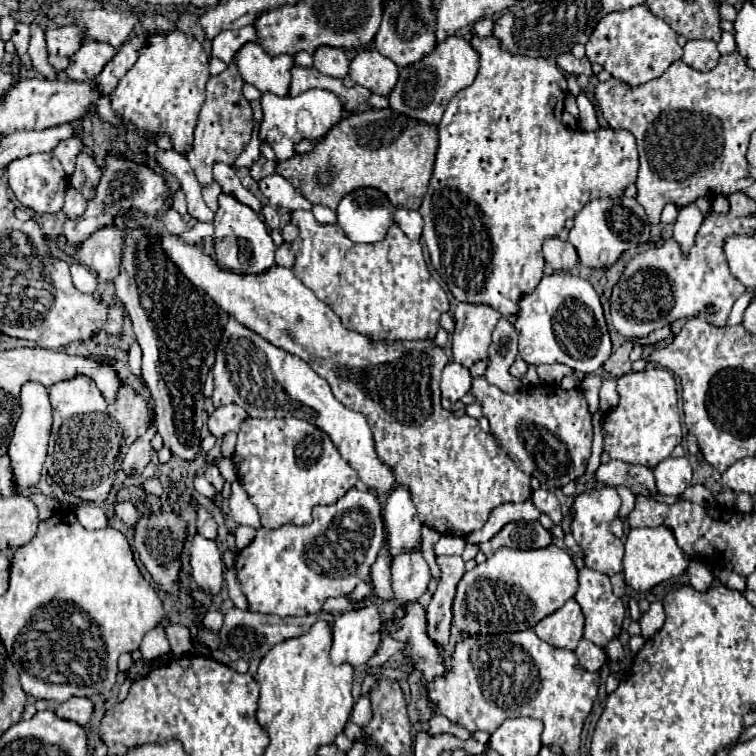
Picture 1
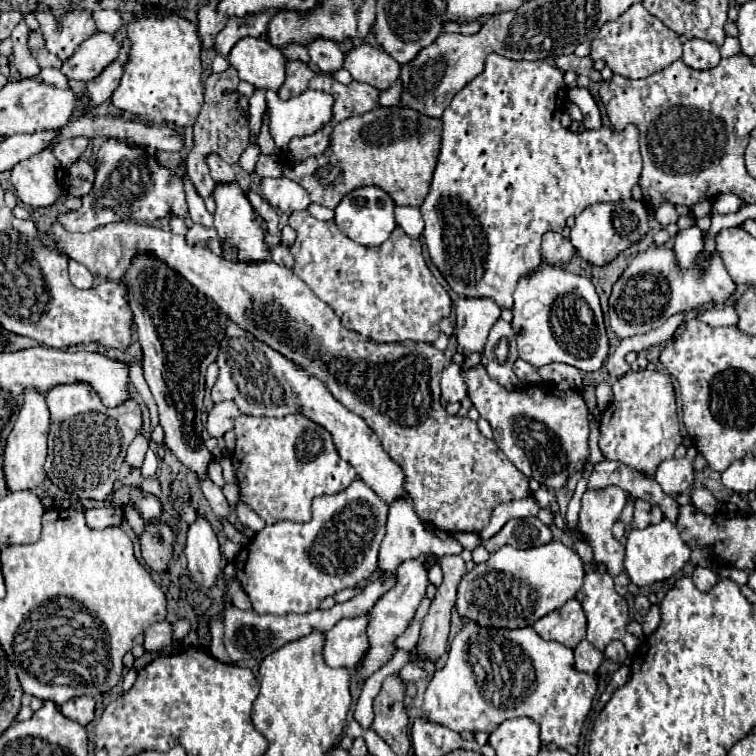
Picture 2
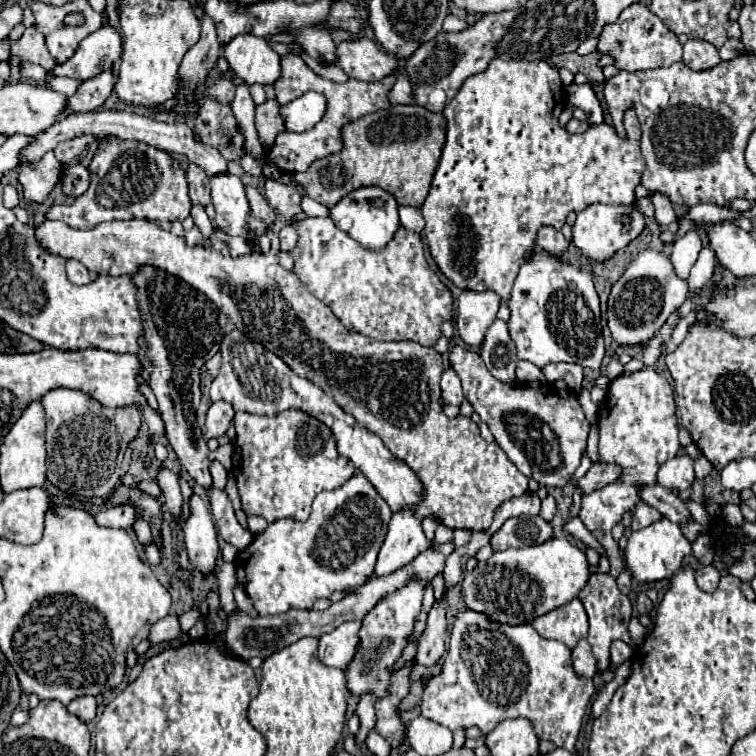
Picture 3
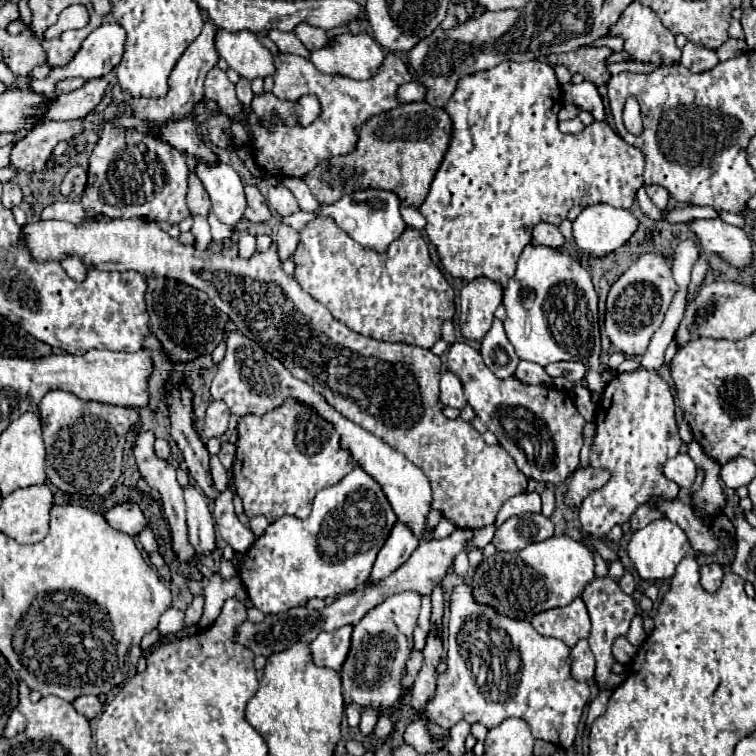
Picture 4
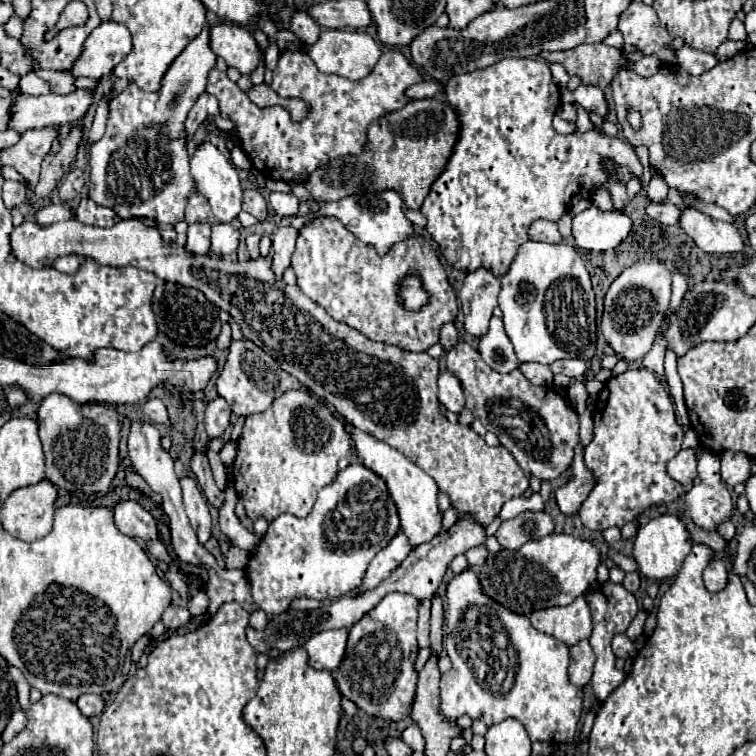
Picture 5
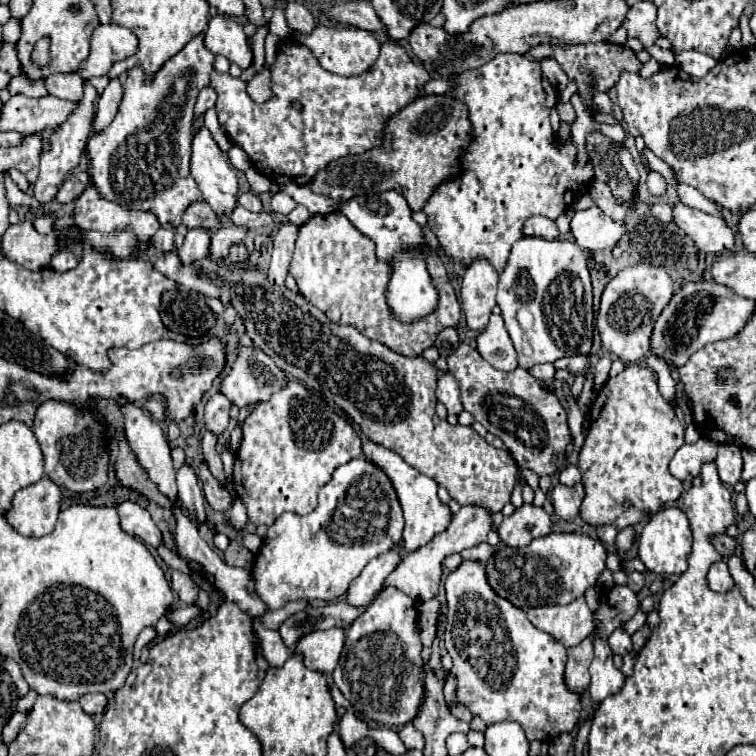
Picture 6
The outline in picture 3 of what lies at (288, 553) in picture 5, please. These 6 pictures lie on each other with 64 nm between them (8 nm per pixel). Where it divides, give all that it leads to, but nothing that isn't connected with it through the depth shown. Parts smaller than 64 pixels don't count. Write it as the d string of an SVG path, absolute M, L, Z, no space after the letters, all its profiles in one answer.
M354 474L348 484L330 492L320 492L314 498L312 514L306 522L282 518L268 524L264 532L256 534L252 544L242 550L234 560L238 584L242 584L260 616L284 614L288 610L312 610L316 600L330 598L330 594L336 590L352 592L354 588L370 580L390 518L392 510L386 500L378 496L378 492L362 474Z

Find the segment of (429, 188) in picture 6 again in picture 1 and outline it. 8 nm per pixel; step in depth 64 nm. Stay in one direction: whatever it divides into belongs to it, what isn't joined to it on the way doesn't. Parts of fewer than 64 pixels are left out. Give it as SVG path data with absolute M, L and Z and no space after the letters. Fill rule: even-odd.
M390 108L358 112L340 120L312 152L296 154L288 160L276 160L268 144L260 146L262 154L276 162L276 174L286 178L296 192L312 204L324 204L332 210L336 210L342 196L366 186L384 192L394 208L418 210L432 176L436 148L436 126L408 120ZM406 198L412 198L412 206L402 206L406 204Z

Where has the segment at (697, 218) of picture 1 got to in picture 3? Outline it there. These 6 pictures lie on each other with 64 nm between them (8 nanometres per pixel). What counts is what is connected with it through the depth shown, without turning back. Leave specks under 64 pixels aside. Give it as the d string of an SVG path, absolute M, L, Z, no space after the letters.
M690 230L686 236L682 236L674 242L670 258L672 258L672 264L674 264L674 272L680 278L688 278L690 268L694 266L700 250L702 250L702 240L700 240L696 230Z

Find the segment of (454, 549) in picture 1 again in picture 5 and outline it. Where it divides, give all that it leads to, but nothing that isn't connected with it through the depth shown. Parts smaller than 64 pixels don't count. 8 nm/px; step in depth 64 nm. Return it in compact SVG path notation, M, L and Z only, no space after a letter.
M400 528L396 532L396 536L390 540L390 544L374 556L372 564L368 566L368 572L364 576L364 584L360 586L360 590L376 588L384 578L388 578L404 562L404 558L410 554L410 550L412 550L412 546L408 542L408 536Z

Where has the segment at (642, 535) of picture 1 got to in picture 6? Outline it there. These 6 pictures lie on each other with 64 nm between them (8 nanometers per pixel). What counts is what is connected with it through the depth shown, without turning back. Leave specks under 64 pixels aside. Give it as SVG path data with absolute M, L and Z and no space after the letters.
M664 508L656 512L650 522L642 528L638 538L638 558L644 562L648 572L654 574L682 574L686 568L686 558L692 548L692 532L688 518L680 508Z

